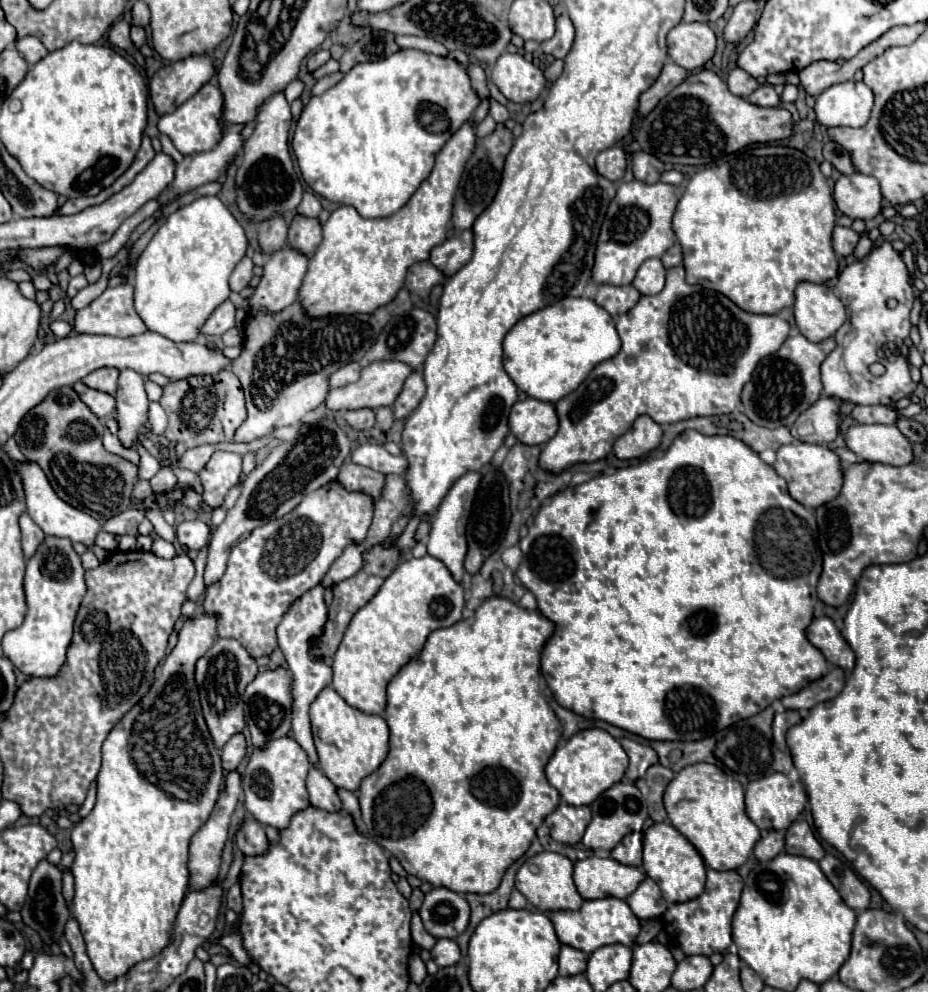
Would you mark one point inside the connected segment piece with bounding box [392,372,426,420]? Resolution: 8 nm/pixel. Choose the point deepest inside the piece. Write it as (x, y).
(414, 389)

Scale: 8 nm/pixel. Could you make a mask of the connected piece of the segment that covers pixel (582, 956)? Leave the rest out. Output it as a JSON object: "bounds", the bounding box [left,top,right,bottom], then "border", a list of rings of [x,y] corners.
{"bounds":[558,944,588,976],"border":[[[564,944],[558,955],[558,974],[562,976],[582,974],[586,970],[586,962],[588,962],[586,952]]]}

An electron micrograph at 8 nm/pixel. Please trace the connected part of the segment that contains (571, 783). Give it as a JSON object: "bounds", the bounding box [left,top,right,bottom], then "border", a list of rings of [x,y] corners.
{"bounds":[546,728,628,806],"border":[[[590,728],[574,734],[562,748],[554,752],[546,764],[546,780],[558,790],[562,800],[570,806],[588,806],[602,792],[624,778],[628,768],[628,756],[618,740],[614,740],[606,730]]]}

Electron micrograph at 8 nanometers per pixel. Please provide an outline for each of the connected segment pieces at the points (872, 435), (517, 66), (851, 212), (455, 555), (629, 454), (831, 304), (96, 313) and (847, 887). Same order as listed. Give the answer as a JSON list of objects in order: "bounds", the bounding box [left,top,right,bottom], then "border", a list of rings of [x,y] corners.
[{"bounds":[844,424,912,466],"border":[[[854,424],[844,434],[844,442],[866,462],[902,466],[912,460],[912,446],[894,424]]]},{"bounds":[492,52,546,104],"border":[[[508,52],[498,58],[492,70],[492,82],[508,100],[518,104],[534,102],[546,86],[544,74],[538,66],[524,60],[520,54]]]},{"bounds":[834,172,882,220],"border":[[[854,172],[850,176],[840,176],[834,184],[834,200],[840,212],[852,220],[870,220],[882,210],[882,194],[878,180]]]},{"bounds":[428,472,480,586],"border":[[[468,472],[466,476],[462,476],[446,494],[446,498],[442,500],[438,512],[434,514],[434,518],[430,520],[430,534],[428,534],[428,554],[438,558],[440,562],[444,562],[444,566],[450,570],[452,578],[464,586],[464,556],[466,556],[466,520],[470,516],[470,508],[472,502],[476,498],[476,490],[480,486],[480,472]]]},{"bounds":[614,416,662,460],"border":[[[638,416],[632,428],[614,442],[614,454],[622,460],[640,458],[662,442],[662,428],[650,416]]]},{"bounds":[794,282,846,340],"border":[[[800,282],[794,302],[796,324],[808,340],[826,340],[846,322],[846,308],[826,284]]]},{"bounds":[74,286,148,336],"border":[[[116,286],[106,288],[102,296],[76,312],[74,330],[84,334],[106,336],[136,336],[148,328],[134,310],[134,288]]]},{"bounds":[818,854,870,912],"border":[[[826,854],[818,864],[820,864],[824,876],[834,884],[834,888],[838,888],[842,900],[850,908],[854,908],[858,912],[868,908],[870,892],[848,864],[844,864],[840,858],[836,858],[832,854]]]}]

